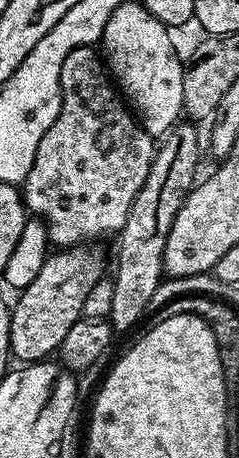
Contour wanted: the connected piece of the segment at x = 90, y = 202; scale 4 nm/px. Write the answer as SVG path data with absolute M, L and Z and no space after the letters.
M97 47L70 51L60 66L60 90L60 114L40 138L32 170L20 191L27 209L46 225L51 245L64 249L121 232L133 200L148 178L156 140L143 130L120 95Z

